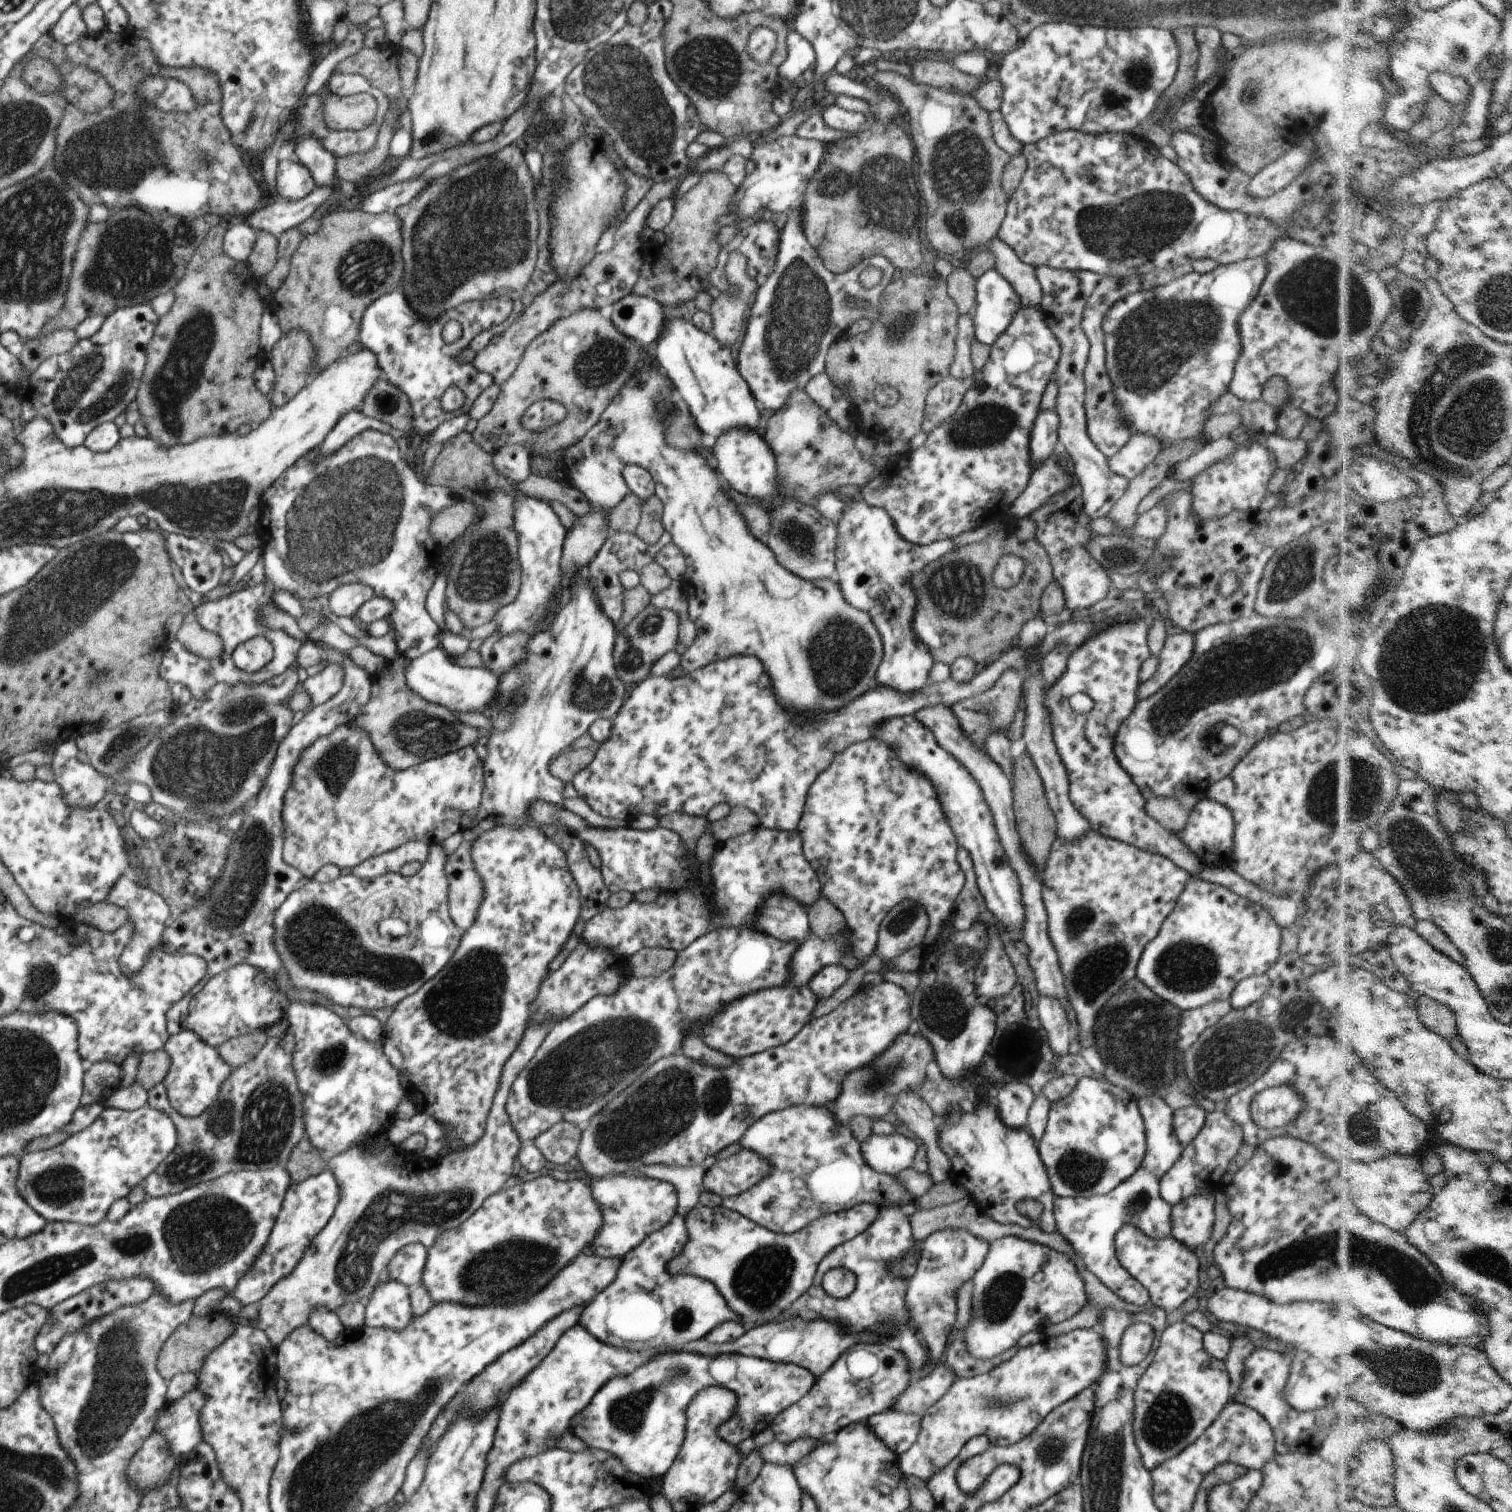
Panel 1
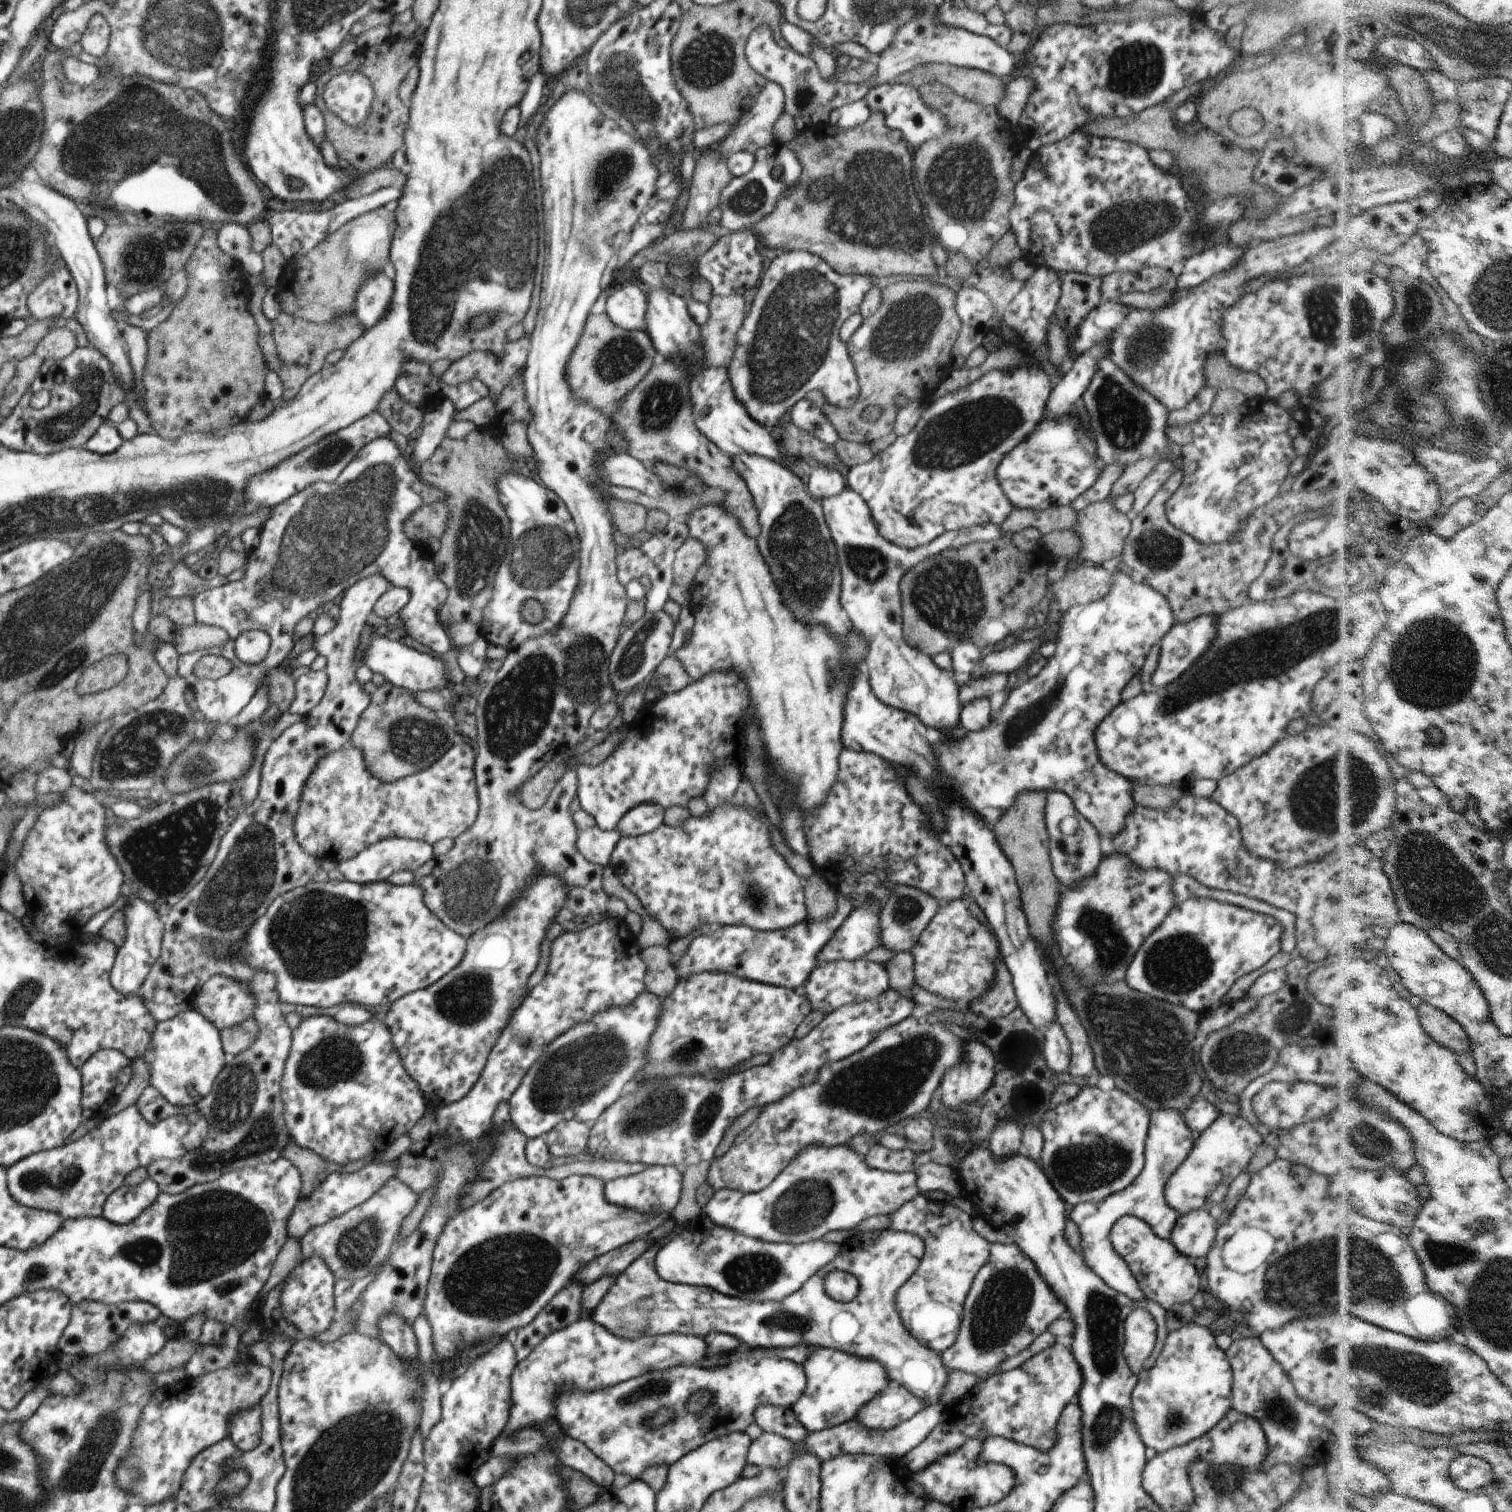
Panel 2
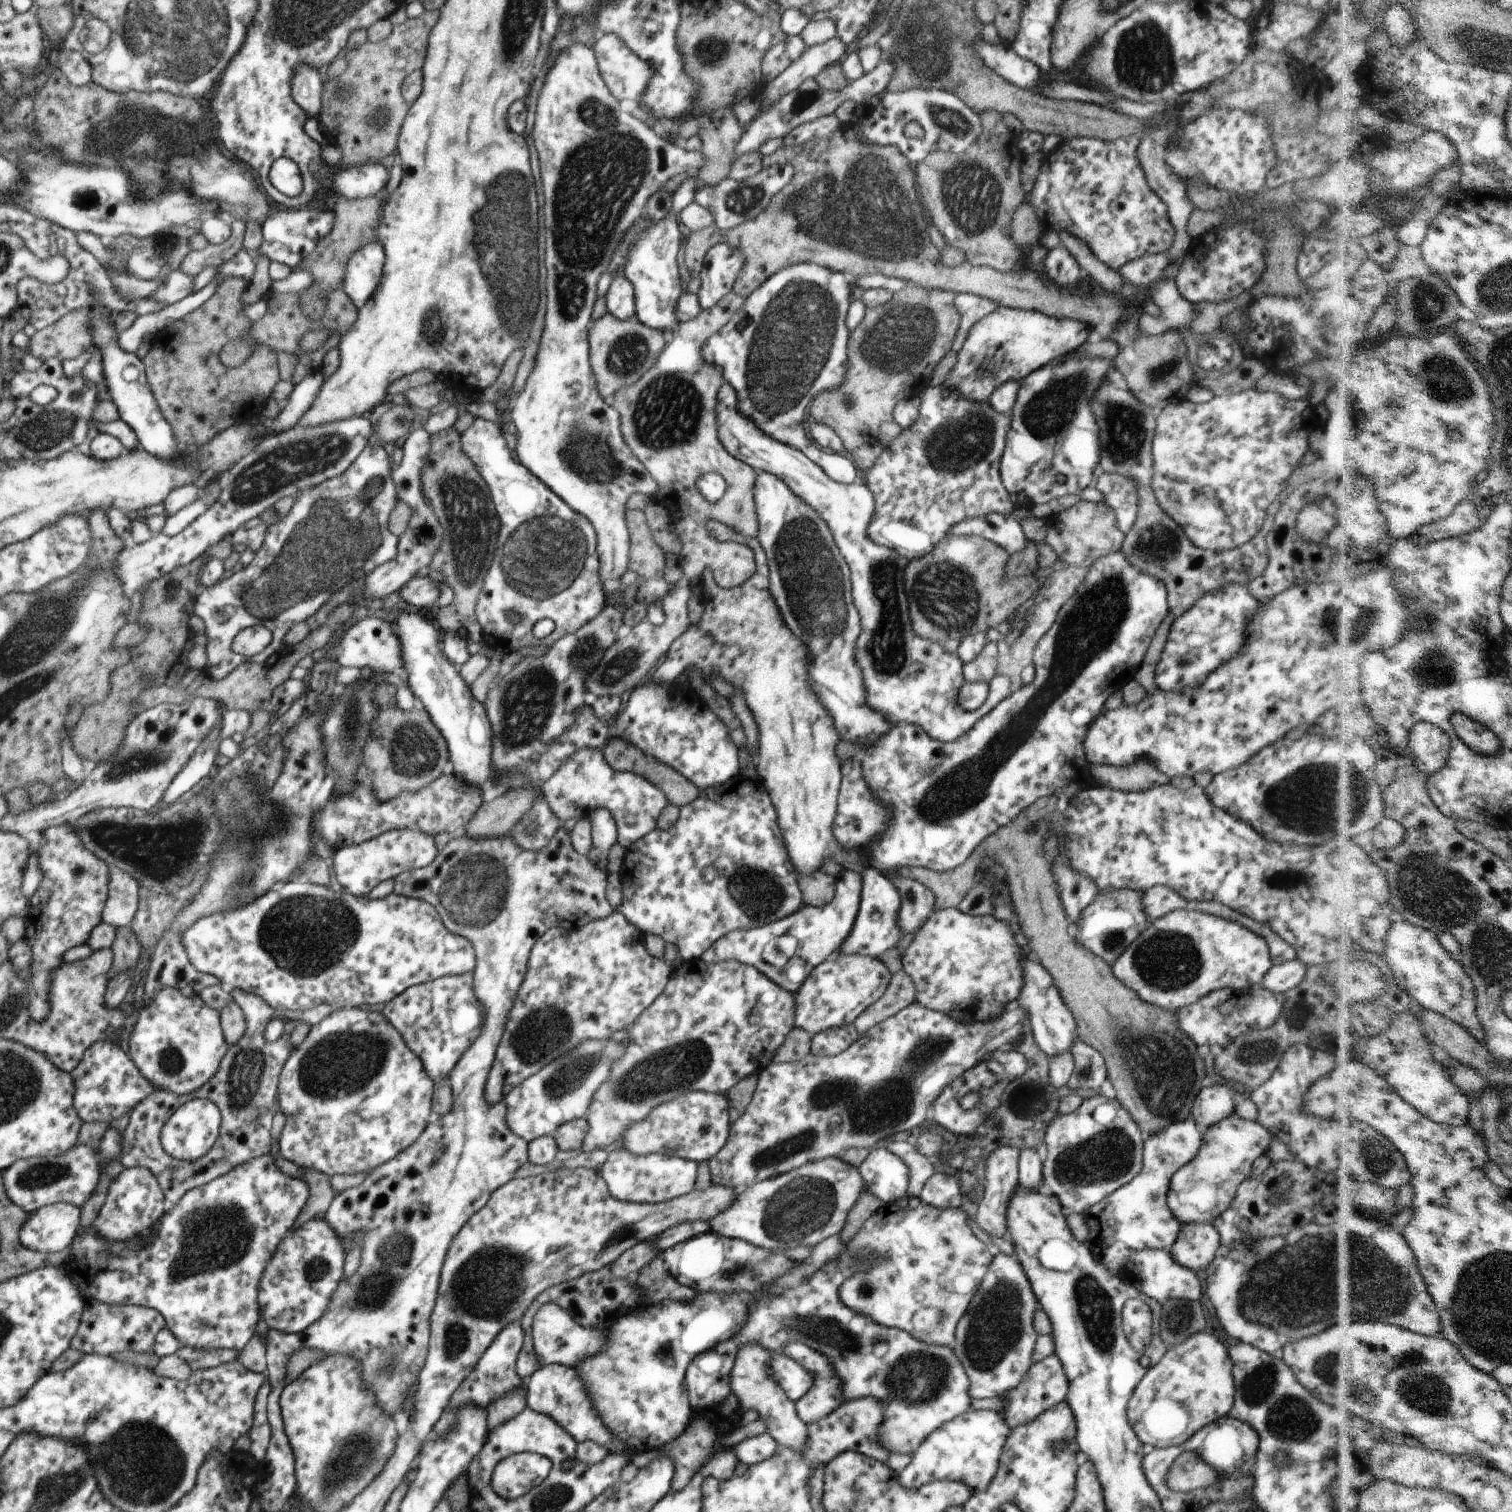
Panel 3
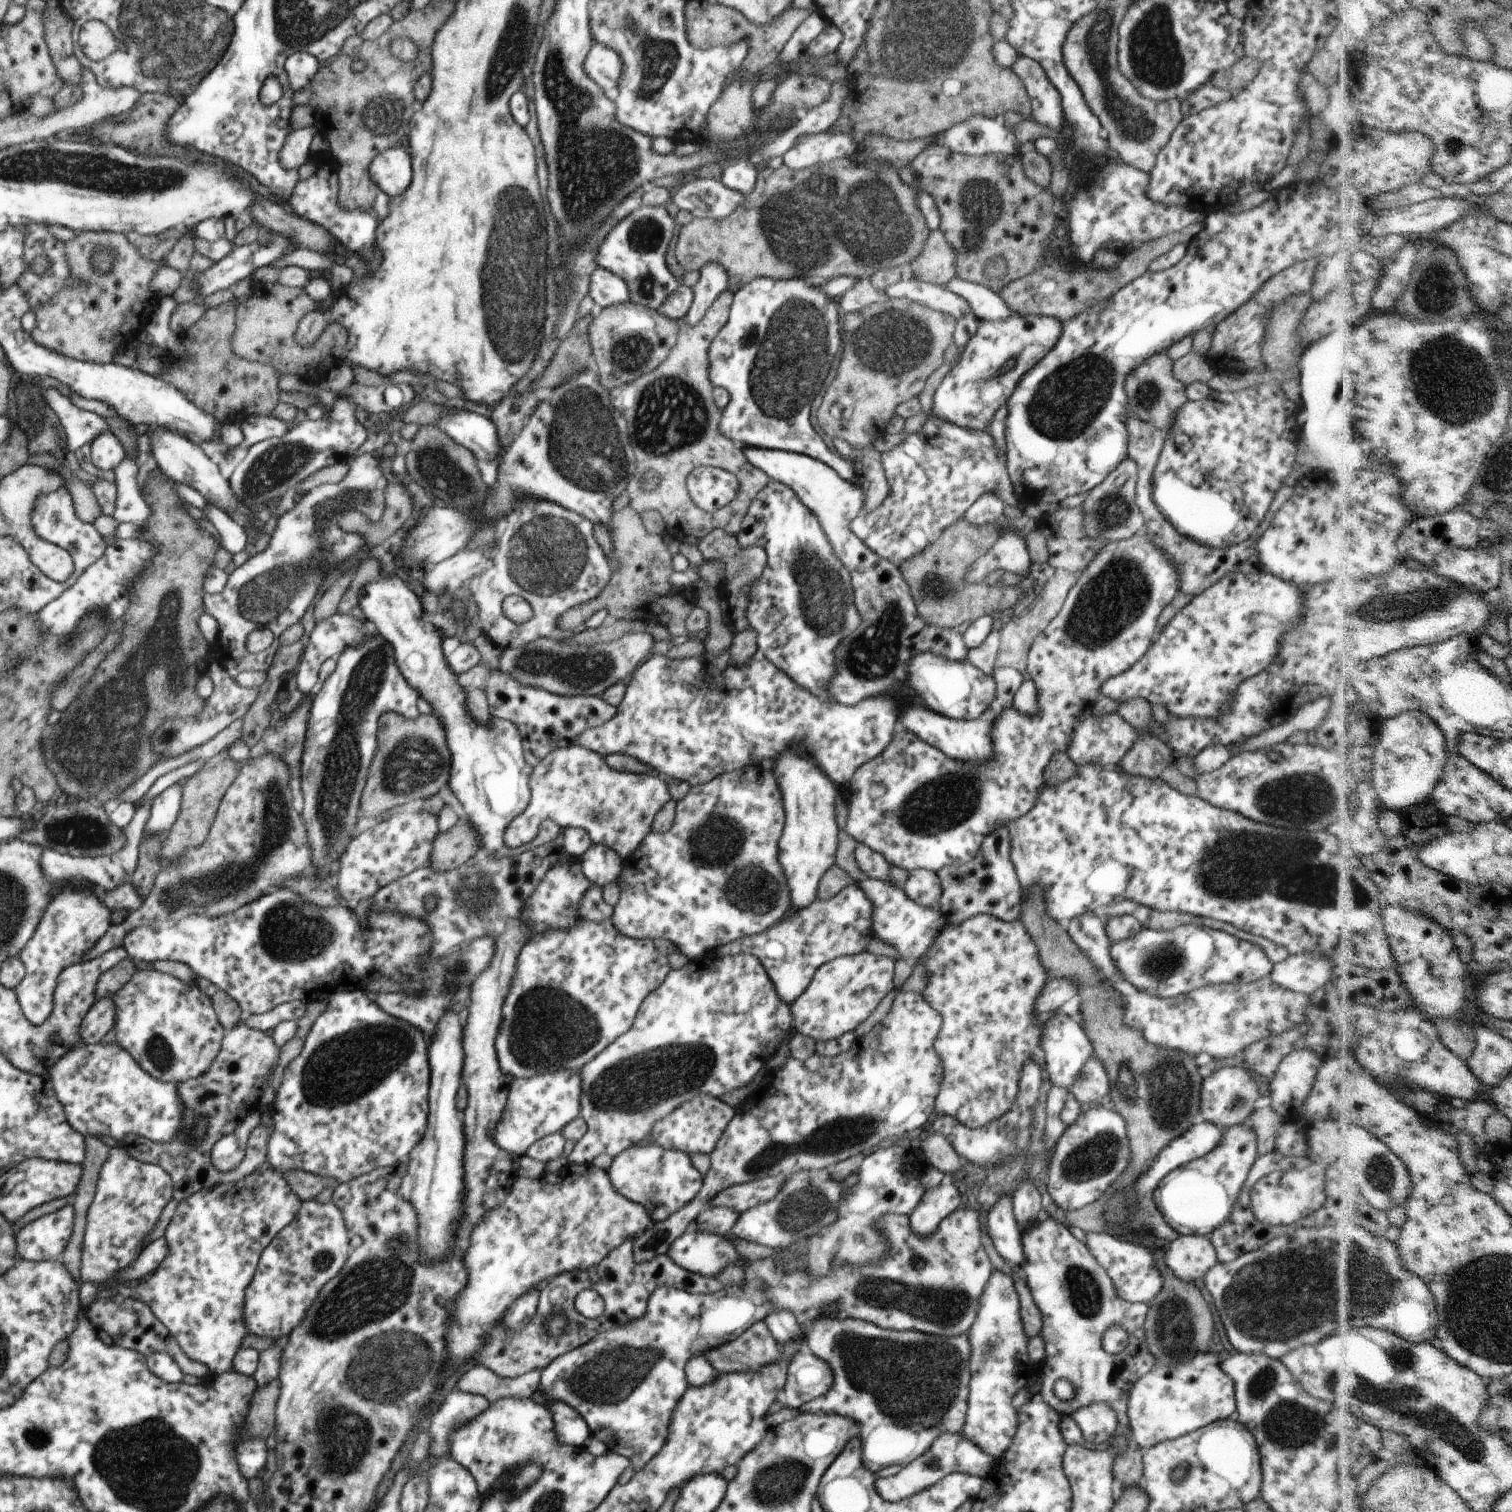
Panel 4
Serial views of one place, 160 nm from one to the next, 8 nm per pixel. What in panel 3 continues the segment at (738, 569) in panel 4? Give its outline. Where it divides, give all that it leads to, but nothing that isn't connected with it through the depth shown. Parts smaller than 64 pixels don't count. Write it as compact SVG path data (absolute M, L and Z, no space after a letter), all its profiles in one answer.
M706 520L704 527L706 534L715 540L738 542L745 544L753 552L755 571L739 586L724 589L714 583L712 572L703 570L700 580L699 599L702 604L702 613L698 621L689 625L683 634L680 634L665 653L665 660L655 668L655 672L645 678L645 681L654 681L665 687L673 684L676 676L684 673L687 668L697 668L702 674L704 682L711 674L728 682L734 689L741 690L741 696L751 710L751 716L759 730L759 750L757 750L756 773L763 780L763 786L773 802L776 822L782 835L782 842L786 849L790 864L797 876L812 875L820 870L822 862L831 857L843 868L851 869L857 874L867 866L867 860L858 850L844 851L835 842L832 835L832 822L836 811L836 798L840 785L839 764L833 754L837 744L837 732L833 728L831 716L825 712L817 696L813 694L807 678L807 656L809 650L803 642L797 642L795 636L783 626L783 620L775 608L773 598L767 592L767 563L766 556L756 537L743 537L728 526L717 521Z

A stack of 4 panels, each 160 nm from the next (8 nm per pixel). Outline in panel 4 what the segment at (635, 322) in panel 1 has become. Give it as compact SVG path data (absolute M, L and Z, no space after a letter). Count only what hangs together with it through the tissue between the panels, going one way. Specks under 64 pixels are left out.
M603 267L595 269L589 275L588 295L602 309L631 303L627 283Z

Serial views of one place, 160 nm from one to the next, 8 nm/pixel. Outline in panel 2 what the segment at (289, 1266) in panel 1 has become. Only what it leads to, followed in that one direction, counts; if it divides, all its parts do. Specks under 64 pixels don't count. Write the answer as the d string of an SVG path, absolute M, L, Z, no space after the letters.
M393 1161L372 1162L351 1173L331 1171L306 1197L297 1199L285 1221L286 1236L295 1241L300 1240L309 1229L325 1224L329 1219L369 1198L369 1195L395 1174L396 1166Z

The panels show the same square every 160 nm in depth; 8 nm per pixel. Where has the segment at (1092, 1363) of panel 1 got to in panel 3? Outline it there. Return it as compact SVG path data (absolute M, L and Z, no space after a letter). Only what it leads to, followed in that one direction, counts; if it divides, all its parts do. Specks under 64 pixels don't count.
M1053 1352L1049 1356L1032 1363L1021 1380L1013 1388L1006 1390L999 1396L1002 1398L1003 1406L996 1413L1010 1430L1021 1425L1028 1425L1048 1408L1065 1401L1067 1389L1068 1380L1061 1366L1061 1361Z

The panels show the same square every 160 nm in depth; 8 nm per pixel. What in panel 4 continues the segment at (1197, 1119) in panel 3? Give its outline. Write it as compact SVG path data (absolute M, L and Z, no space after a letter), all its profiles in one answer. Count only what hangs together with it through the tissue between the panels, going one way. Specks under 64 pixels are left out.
M1223 1067L1202 1079L1198 1104L1198 1119L1213 1123L1221 1130L1241 1125L1255 1108L1253 1102L1259 1097L1253 1074L1245 1067Z

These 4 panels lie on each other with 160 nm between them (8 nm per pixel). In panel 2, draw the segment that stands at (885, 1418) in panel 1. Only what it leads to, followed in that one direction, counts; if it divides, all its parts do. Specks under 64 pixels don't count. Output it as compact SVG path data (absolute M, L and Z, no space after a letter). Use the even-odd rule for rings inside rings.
M941 1402L931 1403L911 1415L907 1420L882 1431L870 1431L857 1419L851 1419L828 1429L808 1432L800 1444L802 1445L802 1450L806 1450L817 1461L826 1461L832 1456L847 1453L865 1453L889 1458L901 1458L906 1452L916 1447L937 1423L943 1422L941 1416L944 1408L945 1406ZM761 1433L759 1437L750 1441L746 1462L761 1470L784 1470L795 1456L796 1446L790 1440L773 1433Z

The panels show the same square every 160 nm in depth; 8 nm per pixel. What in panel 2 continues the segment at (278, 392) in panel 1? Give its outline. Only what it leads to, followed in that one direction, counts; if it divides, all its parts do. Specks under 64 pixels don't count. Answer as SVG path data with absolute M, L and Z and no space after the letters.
M280 311L276 318L270 321L270 325L272 326L271 336L276 345L277 357L281 360L281 370L275 374L281 380L282 400L290 400L301 389L303 382L309 376L322 370L327 354L338 349L347 349L349 344L359 338L363 332L361 323L356 320L353 313L347 317L317 324Z

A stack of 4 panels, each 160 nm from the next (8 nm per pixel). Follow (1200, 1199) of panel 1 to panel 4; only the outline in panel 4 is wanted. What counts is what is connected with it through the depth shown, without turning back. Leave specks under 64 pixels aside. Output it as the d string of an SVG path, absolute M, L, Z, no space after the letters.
M1175 1235L1161 1258L1169 1274L1188 1283L1203 1277L1215 1261L1215 1249L1205 1235Z

